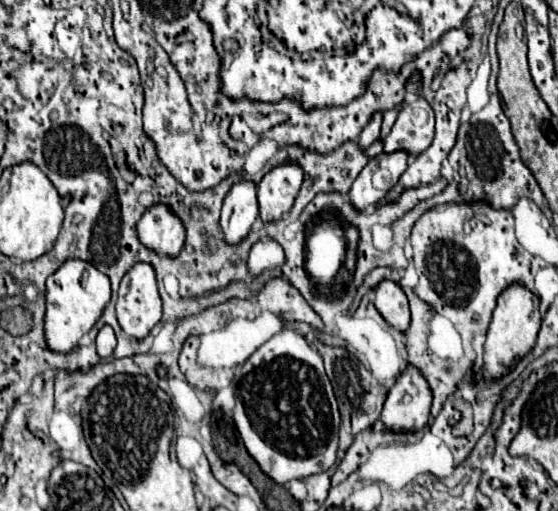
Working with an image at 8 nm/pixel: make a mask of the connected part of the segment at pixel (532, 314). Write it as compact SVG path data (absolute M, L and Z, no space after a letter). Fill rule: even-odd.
M511 284L507 286L501 296L497 298L497 308L493 310L493 320L487 330L487 344L485 344L485 376L497 378L511 370L511 366L525 356L539 334L541 328L541 312L539 312L541 300L527 290L523 284Z

